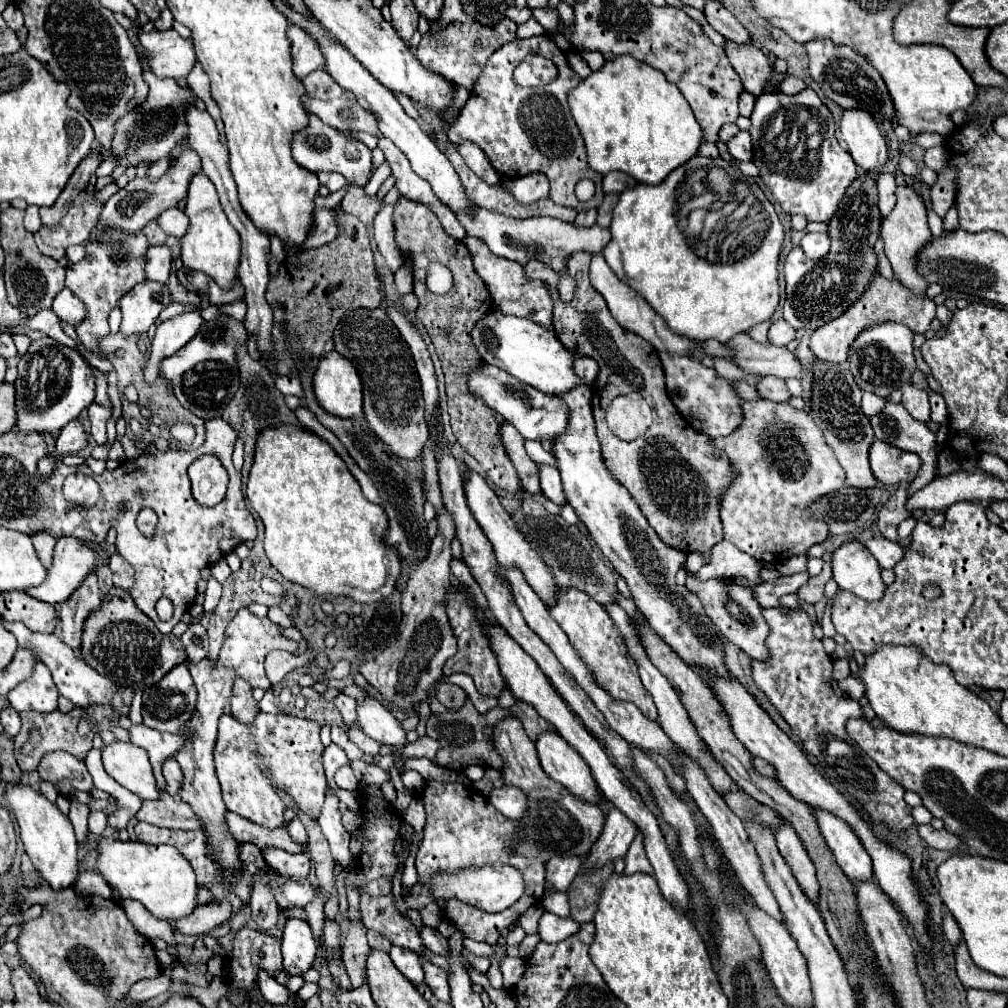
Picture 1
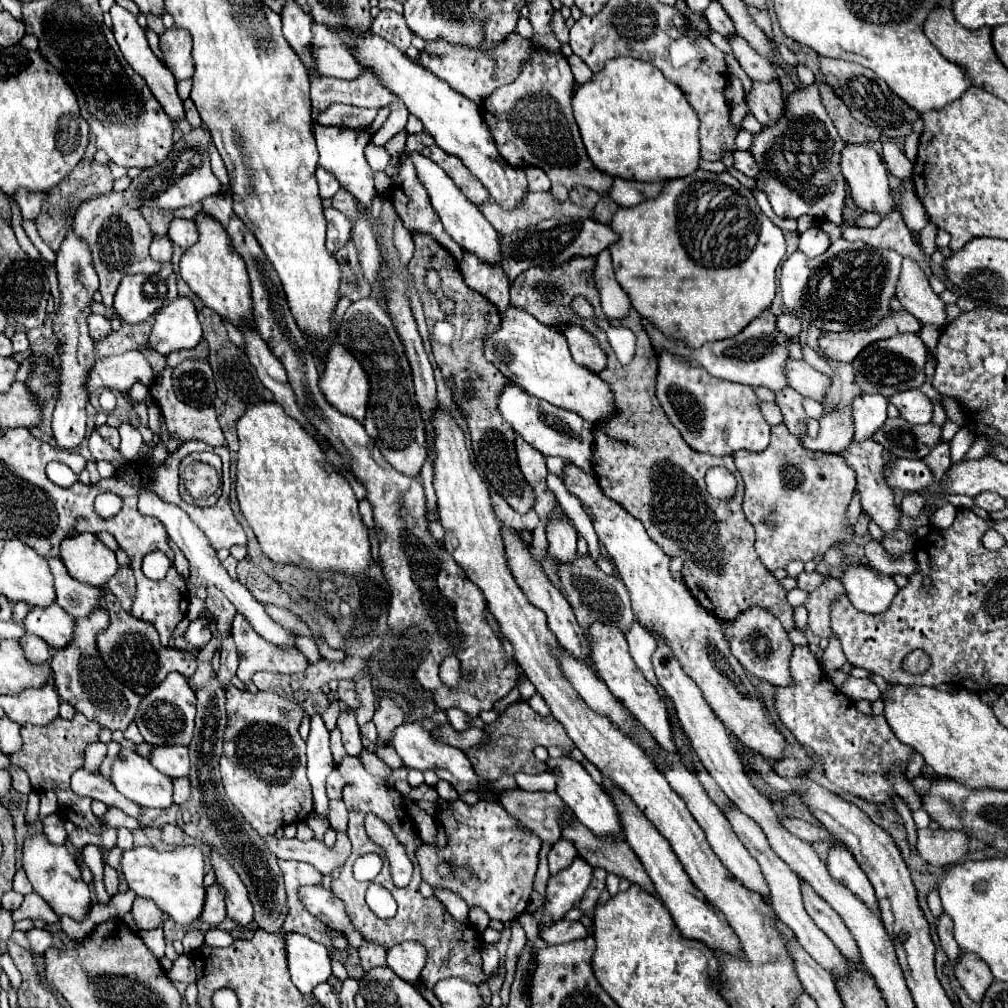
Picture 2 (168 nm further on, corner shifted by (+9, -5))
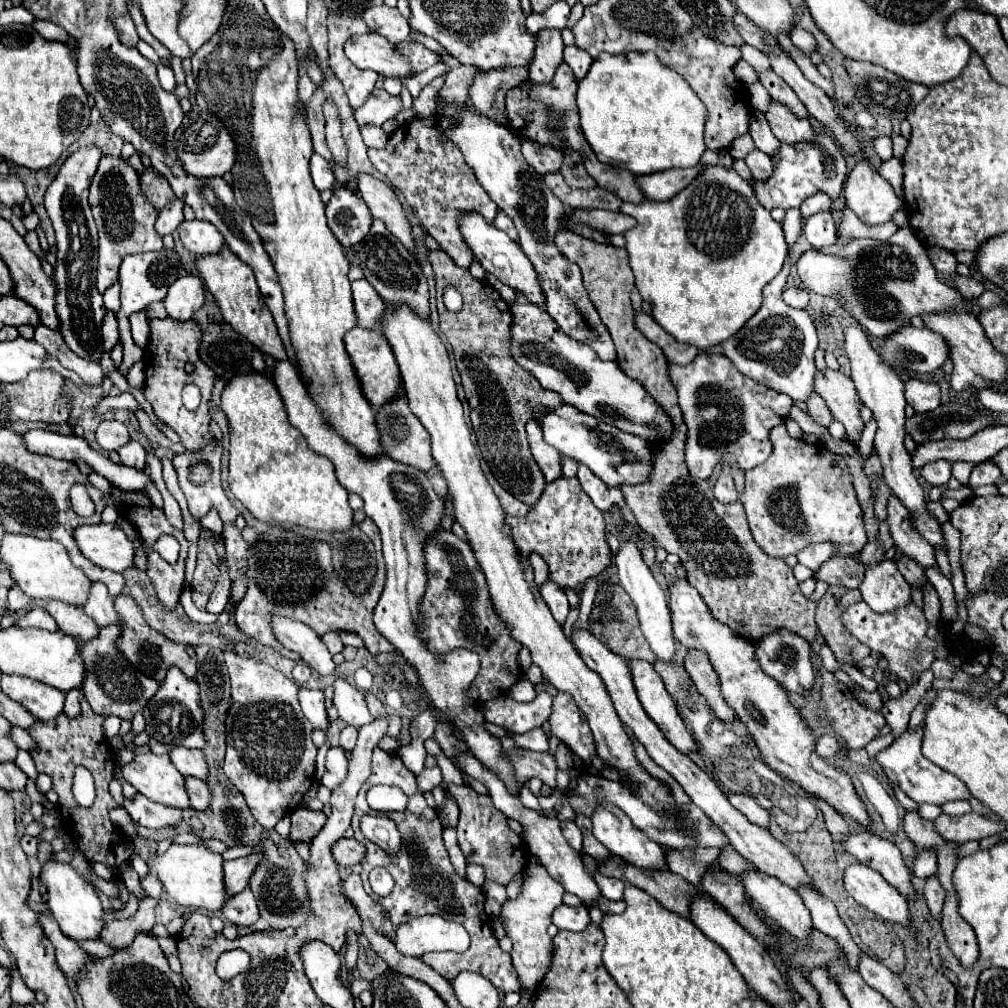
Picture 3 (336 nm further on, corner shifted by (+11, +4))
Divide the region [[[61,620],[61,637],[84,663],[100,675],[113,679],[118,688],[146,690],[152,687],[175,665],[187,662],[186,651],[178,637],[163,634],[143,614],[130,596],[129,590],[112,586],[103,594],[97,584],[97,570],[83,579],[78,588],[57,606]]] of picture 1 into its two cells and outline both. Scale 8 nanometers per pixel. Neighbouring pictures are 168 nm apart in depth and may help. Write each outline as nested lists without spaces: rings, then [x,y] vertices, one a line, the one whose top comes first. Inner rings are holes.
[[[97,570],[83,579],[78,588],[63,603],[57,606],[61,620],[61,637],[78,657],[81,657],[81,638],[84,620],[91,611],[99,609],[103,593],[97,584]]]
[[[112,586],[103,594],[99,609],[84,620],[81,638],[81,659],[100,675],[113,679],[118,688],[146,690],[152,687],[175,665],[187,662],[186,651],[178,637],[163,634],[143,614],[130,596],[129,590]]]

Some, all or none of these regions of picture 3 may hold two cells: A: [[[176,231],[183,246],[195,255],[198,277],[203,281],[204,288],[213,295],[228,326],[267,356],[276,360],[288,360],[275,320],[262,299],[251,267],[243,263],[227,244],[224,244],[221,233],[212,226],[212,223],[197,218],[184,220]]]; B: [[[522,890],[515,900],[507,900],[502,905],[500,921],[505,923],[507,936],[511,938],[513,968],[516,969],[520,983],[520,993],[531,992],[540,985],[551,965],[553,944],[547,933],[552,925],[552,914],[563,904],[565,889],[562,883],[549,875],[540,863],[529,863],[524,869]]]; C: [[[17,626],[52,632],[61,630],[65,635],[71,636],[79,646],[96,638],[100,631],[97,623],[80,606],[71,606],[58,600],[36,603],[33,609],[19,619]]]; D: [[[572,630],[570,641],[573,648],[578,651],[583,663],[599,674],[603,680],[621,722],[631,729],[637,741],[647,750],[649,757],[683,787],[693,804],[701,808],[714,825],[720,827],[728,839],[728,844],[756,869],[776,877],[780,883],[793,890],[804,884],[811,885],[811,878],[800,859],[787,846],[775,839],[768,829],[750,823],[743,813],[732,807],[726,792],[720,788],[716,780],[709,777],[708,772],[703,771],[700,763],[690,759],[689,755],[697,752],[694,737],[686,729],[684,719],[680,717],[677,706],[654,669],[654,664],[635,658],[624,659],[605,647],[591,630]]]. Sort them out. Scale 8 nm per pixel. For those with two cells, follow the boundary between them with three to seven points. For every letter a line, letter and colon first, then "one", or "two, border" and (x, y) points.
A: two, border (223, 243), (216, 252), (197, 254), (195, 256)
B: one
C: two, border (41, 603), (44, 610), (56, 623), (58, 629)
D: two, border (625, 659), (642, 709), (664, 736), (688, 755)

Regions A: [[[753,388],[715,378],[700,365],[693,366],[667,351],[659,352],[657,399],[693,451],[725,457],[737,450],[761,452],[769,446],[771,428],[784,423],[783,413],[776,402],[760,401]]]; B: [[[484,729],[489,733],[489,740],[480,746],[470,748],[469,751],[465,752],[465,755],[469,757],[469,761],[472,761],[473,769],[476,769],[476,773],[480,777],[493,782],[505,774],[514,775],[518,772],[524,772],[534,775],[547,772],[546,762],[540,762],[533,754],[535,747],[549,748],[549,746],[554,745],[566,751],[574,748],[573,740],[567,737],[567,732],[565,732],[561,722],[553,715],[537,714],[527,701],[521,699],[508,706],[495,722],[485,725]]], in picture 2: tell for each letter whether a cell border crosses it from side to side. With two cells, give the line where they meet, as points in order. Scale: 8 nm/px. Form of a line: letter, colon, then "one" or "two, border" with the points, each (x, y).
A: two, border (759, 400), (760, 413), (771, 427)
B: one

